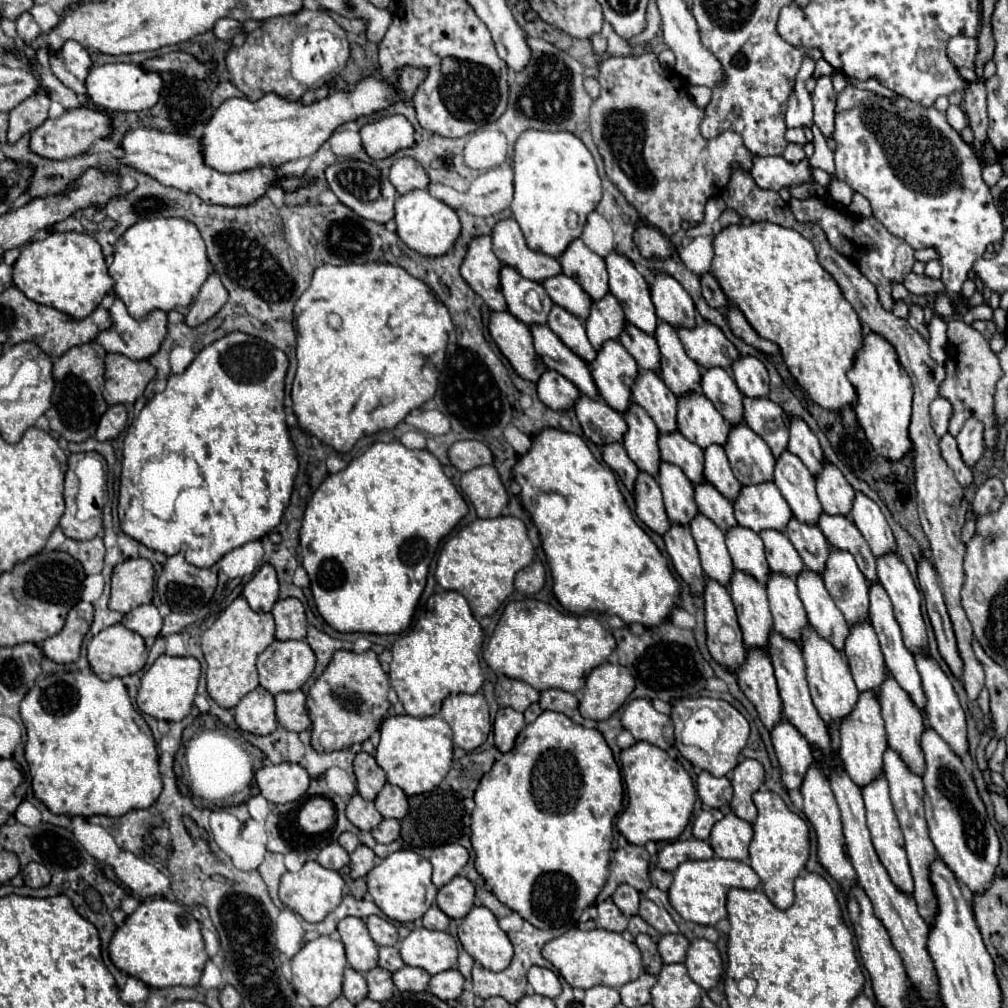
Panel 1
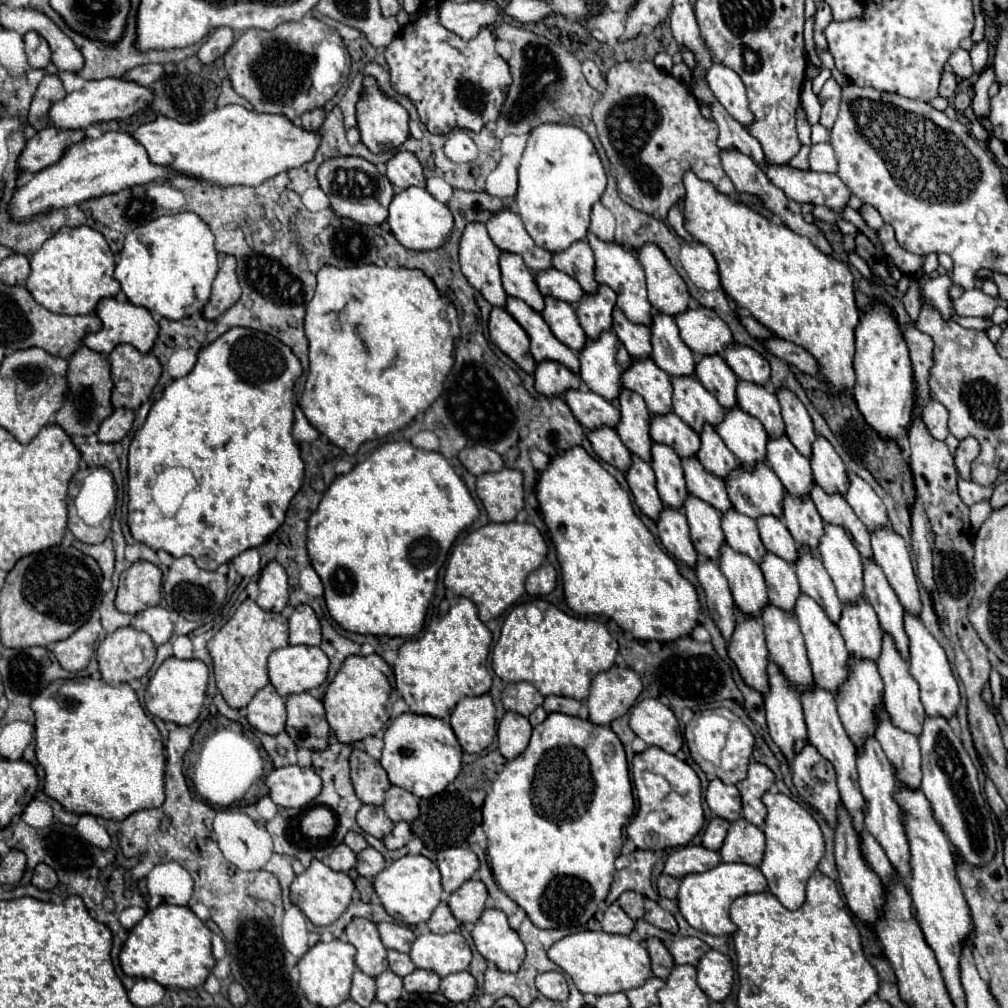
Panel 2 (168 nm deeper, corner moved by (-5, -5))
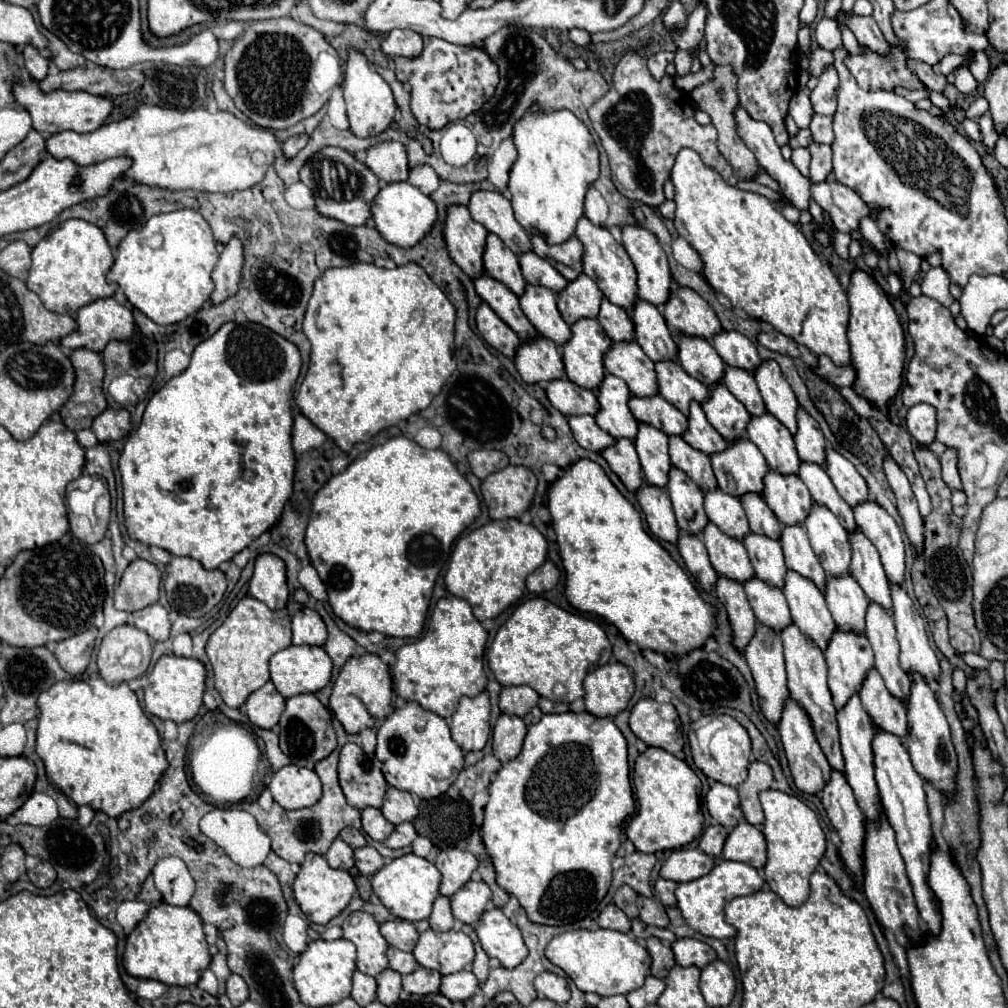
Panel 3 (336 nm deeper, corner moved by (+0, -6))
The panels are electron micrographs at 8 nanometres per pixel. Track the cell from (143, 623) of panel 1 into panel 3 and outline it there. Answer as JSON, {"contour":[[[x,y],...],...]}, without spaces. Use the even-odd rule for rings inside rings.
{"contour":[[[151,604],[143,610],[133,612],[135,626],[139,630],[145,630],[153,640],[167,640],[171,622],[167,618],[167,610],[161,604]]]}

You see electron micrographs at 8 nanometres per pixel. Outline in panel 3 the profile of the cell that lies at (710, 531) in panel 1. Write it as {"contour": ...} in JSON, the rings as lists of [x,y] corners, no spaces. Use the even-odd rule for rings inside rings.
{"contour":[[[671,468],[669,472],[667,492],[673,502],[679,530],[683,534],[701,534],[709,524],[703,508],[703,492],[677,468]]]}

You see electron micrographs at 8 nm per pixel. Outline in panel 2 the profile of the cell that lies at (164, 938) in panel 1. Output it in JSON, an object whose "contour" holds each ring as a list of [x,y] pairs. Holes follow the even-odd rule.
{"contour":[[[160,903],[156,909],[148,909],[144,919],[130,929],[120,953],[120,965],[130,977],[148,977],[164,987],[198,989],[204,985],[216,963],[210,939],[212,931],[192,913],[190,907]]]}

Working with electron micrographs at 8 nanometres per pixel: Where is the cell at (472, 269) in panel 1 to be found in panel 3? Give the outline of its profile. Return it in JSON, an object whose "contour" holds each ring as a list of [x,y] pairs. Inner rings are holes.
{"contour":[[[449,206],[447,222],[445,222],[445,242],[453,262],[471,278],[479,278],[485,274],[483,268],[483,252],[487,242],[487,230],[475,222],[467,210],[467,206]]]}

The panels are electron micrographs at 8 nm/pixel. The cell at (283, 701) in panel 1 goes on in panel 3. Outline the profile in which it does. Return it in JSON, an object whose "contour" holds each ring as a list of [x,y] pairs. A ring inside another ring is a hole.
{"contour":[[[299,694],[287,698],[287,706],[279,720],[279,740],[283,754],[289,756],[289,760],[297,766],[311,768],[315,762],[327,758],[335,746],[335,730],[331,724],[331,712],[317,700],[315,694]]]}

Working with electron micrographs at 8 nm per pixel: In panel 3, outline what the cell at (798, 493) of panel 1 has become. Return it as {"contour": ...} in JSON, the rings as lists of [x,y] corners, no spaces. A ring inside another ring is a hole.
{"contour":[[[771,414],[753,416],[745,438],[751,440],[765,456],[769,468],[783,476],[799,474],[799,456],[789,430]]]}

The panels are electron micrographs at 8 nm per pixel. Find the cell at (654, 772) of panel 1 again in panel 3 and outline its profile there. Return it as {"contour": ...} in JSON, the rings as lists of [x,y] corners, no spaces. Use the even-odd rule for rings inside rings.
{"contour":[[[647,748],[643,754],[637,756],[635,768],[633,768],[633,785],[635,796],[639,802],[639,811],[634,815],[625,832],[627,838],[635,844],[639,852],[657,852],[657,850],[675,850],[679,846],[689,844],[695,840],[703,830],[703,814],[699,808],[699,788],[701,780],[699,776],[679,758],[665,752],[663,748]]]}

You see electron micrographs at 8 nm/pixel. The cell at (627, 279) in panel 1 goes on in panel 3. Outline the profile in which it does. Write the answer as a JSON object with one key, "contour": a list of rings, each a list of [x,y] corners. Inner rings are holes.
{"contour":[[[585,216],[579,220],[575,236],[583,242],[585,246],[585,256],[583,256],[583,272],[591,278],[593,272],[593,280],[597,282],[597,286],[603,290],[603,294],[607,296],[609,302],[613,302],[619,308],[631,310],[637,302],[637,270],[631,262],[631,258],[627,256],[623,246],[617,246],[611,232],[603,226],[595,226],[591,224]]]}

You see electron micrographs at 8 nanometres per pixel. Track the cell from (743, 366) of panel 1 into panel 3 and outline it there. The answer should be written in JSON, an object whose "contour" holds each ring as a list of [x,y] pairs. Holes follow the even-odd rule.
{"contour":[[[735,330],[719,332],[713,338],[713,348],[727,366],[741,368],[747,372],[755,372],[761,366],[761,358],[753,342]]]}

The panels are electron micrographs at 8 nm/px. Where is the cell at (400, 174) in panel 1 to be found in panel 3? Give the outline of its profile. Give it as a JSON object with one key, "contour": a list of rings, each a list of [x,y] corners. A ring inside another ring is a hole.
{"contour":[[[381,142],[367,150],[365,162],[383,184],[405,182],[409,178],[407,152],[401,142]]]}

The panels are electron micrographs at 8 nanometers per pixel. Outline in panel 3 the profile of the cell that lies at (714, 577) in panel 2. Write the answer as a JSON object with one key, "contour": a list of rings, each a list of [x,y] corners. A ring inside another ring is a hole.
{"contour":[[[681,534],[677,548],[681,552],[681,558],[687,566],[687,570],[693,574],[693,578],[699,582],[699,586],[705,592],[713,592],[717,586],[717,572],[709,562],[707,556],[707,548],[703,544],[703,540],[699,536],[689,536],[689,534]]]}

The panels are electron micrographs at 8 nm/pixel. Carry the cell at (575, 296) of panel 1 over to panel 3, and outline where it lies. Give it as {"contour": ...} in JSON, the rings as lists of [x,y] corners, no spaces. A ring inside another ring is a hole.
{"contour":[[[535,252],[521,254],[519,264],[521,264],[521,270],[523,270],[527,284],[545,286],[545,288],[553,290],[555,294],[559,294],[567,286],[567,280],[547,260],[539,258]]]}

